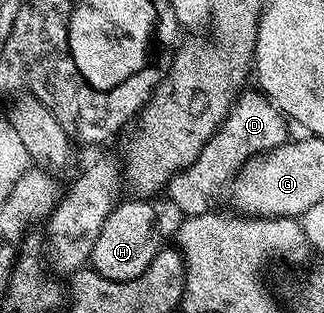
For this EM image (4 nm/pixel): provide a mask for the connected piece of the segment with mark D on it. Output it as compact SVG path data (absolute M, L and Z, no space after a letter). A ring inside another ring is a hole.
M260 91L242 92L225 121L211 135L211 139L199 151L195 163L191 163L184 171L177 173L167 186L167 194L173 200L175 208L185 217L194 217L200 213L210 212L217 201L217 196L224 194L232 185L234 177L245 166L245 162L258 153L266 153L290 140L290 122L270 98Z

